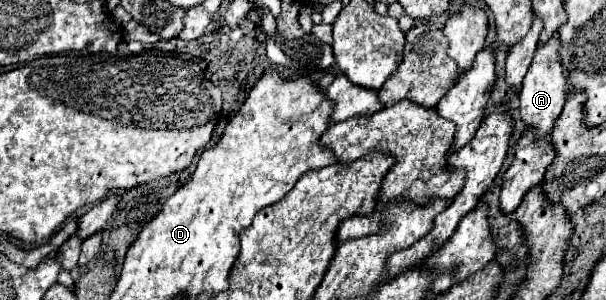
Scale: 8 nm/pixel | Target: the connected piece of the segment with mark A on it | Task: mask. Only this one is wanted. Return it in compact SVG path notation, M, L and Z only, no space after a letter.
M556 32L548 44L540 44L534 60L530 64L530 70L522 82L522 90L520 90L520 114L522 120L532 128L532 132L538 138L544 138L544 134L548 134L556 122L556 118L562 114L562 106L570 94L568 88L568 80L566 80L566 68L560 62L560 34Z

